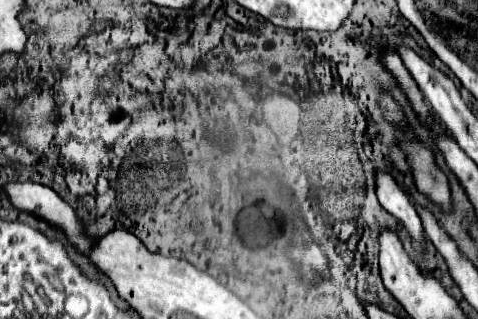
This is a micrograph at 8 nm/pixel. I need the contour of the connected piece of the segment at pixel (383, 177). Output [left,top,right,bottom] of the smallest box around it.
[375,171,425,253]

